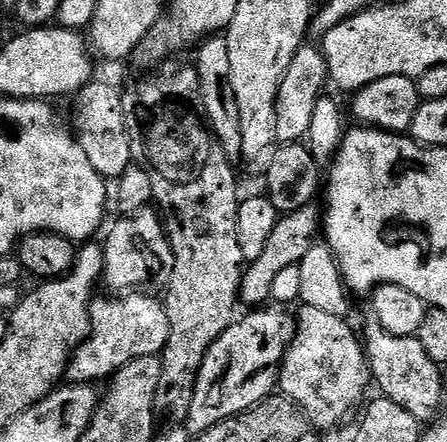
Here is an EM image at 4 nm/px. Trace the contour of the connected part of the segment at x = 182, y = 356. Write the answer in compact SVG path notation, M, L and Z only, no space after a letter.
M178 63L163 64L157 71L151 72L154 73L151 77L144 78L142 86L138 89L138 97L142 100L143 107L150 112L150 130L146 133L146 158L144 158L144 161L152 175L152 191L154 192L153 204L156 206L157 212L165 224L166 238L170 240L172 255L174 256L174 266L170 268L169 274L165 278L165 281L167 281L164 304L166 314L168 315L168 343L160 354L162 358L160 387L158 388L158 394L156 395L154 403L159 410L179 409L179 411L185 411L189 409L192 403L192 395L196 391L196 379L200 375L200 367L204 363L204 355L208 355L212 343L216 343L216 339L220 339L220 335L224 335L224 331L228 331L228 327L234 324L236 320L234 308L239 308L240 305L242 274L248 263L244 259L244 251L240 251L240 239L238 238L238 232L236 232L236 215L238 214L240 196L238 197L238 181L234 178L235 166L228 159L228 155L224 155L224 147L220 143L218 136L214 134L213 127L210 126L208 111L204 107L204 95L200 91L200 79L198 78L197 68L195 68L193 64L174 64Z

